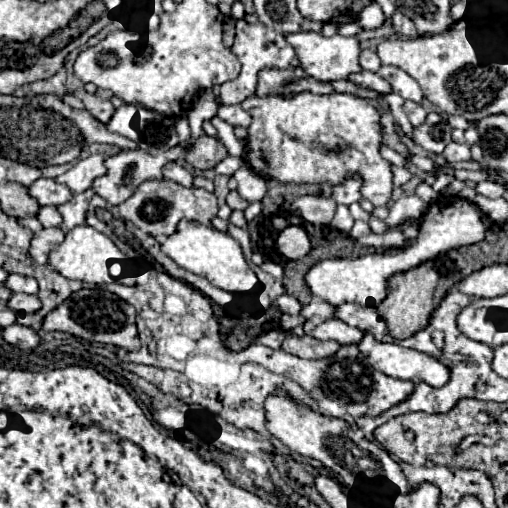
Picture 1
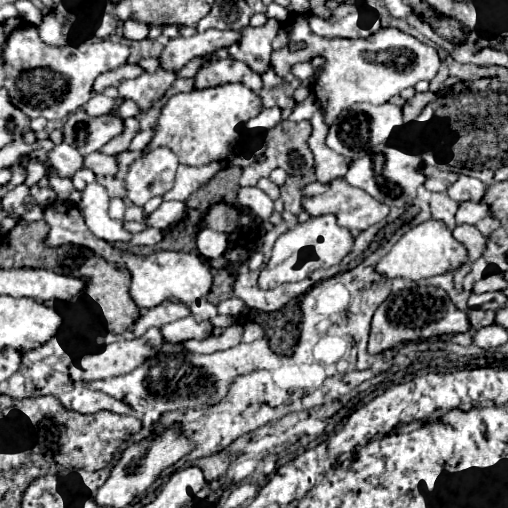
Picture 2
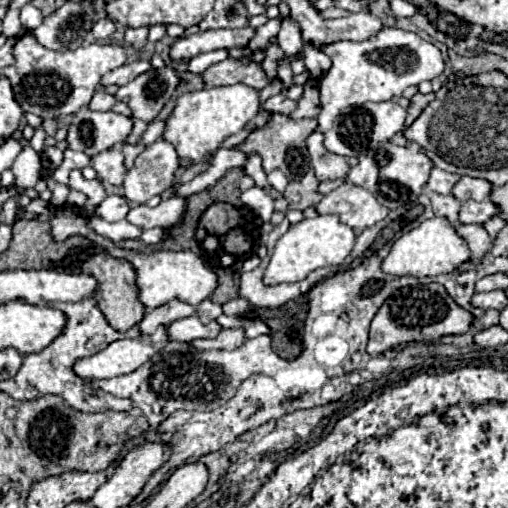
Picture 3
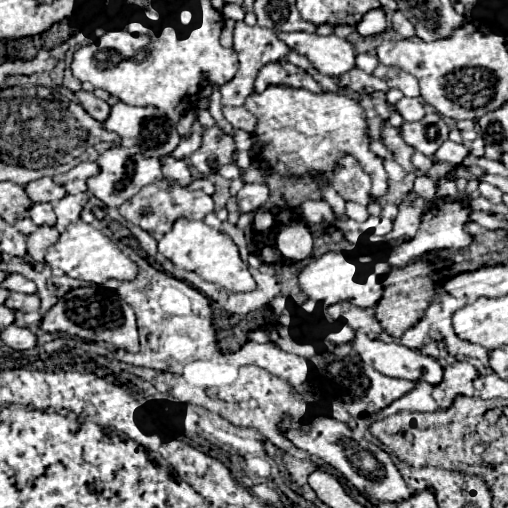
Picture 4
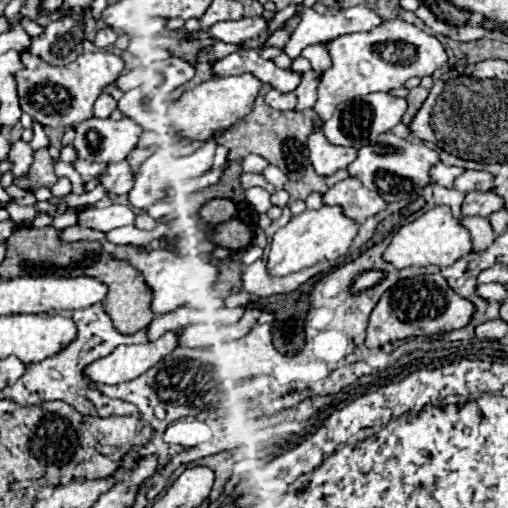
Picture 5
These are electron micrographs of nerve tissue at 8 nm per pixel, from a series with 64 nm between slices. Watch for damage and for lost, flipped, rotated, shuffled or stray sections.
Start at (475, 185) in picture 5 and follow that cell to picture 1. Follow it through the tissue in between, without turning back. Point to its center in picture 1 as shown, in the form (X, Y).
(48, 194)

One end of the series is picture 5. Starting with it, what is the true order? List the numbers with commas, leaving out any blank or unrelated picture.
5, 3, 2, 4, 1

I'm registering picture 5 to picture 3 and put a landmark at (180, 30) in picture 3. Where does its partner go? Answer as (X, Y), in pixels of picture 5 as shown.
(178, 23)

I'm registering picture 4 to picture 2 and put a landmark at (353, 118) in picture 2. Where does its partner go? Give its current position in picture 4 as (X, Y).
(154, 118)

